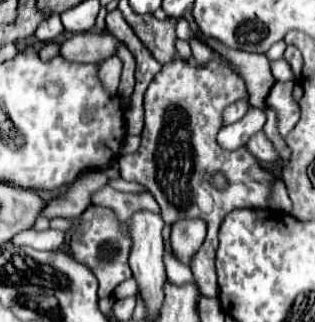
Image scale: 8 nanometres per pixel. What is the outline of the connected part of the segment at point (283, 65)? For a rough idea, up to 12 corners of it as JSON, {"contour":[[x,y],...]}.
{"contour":[[282,57],[271,62],[275,80],[295,80],[291,66]]}

